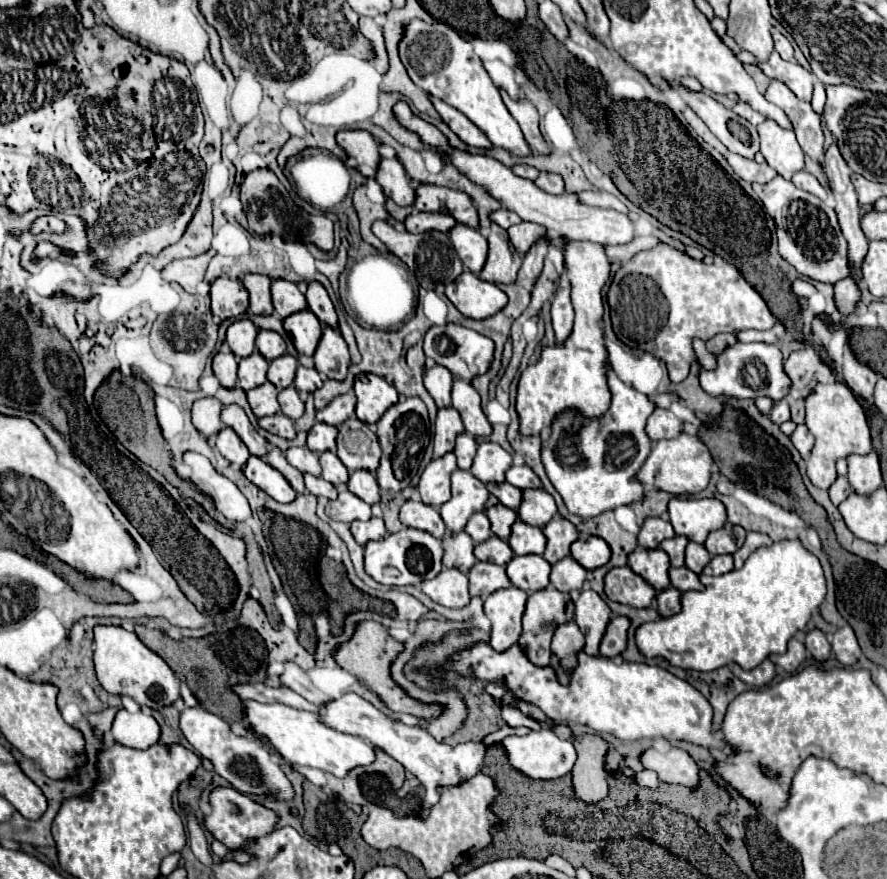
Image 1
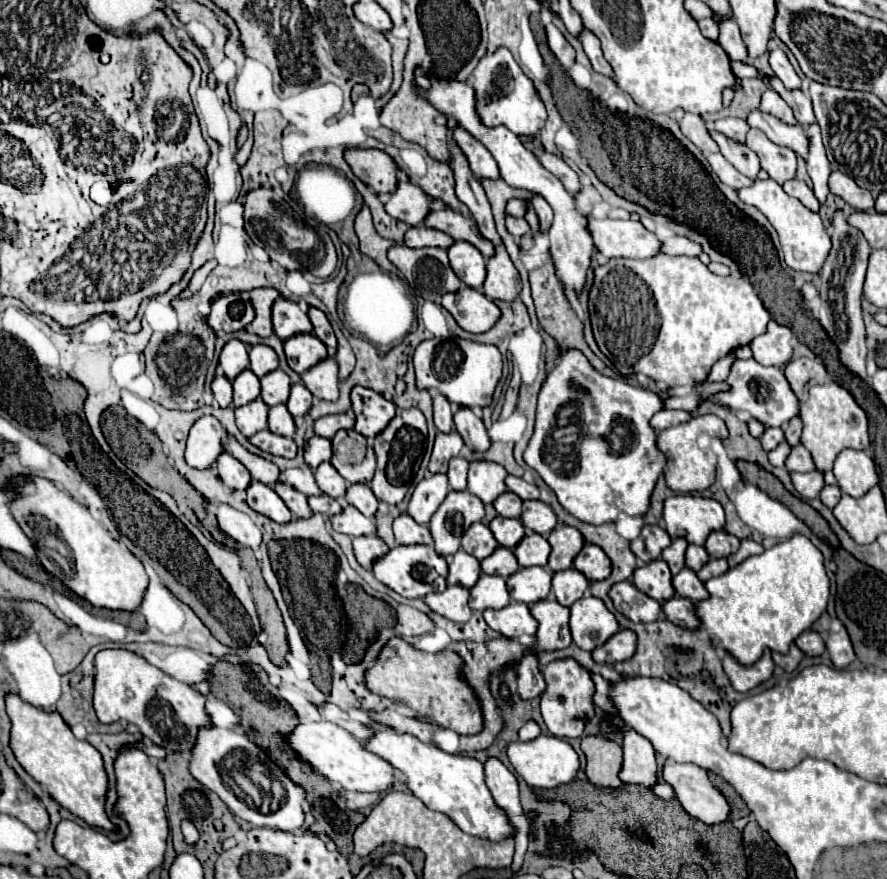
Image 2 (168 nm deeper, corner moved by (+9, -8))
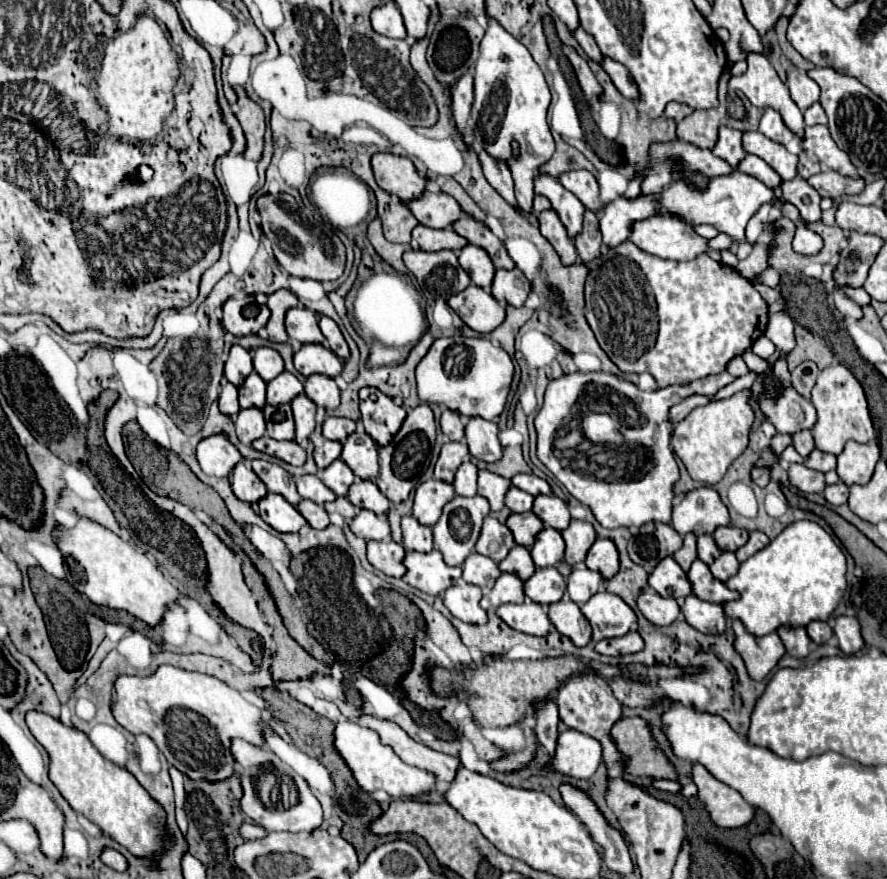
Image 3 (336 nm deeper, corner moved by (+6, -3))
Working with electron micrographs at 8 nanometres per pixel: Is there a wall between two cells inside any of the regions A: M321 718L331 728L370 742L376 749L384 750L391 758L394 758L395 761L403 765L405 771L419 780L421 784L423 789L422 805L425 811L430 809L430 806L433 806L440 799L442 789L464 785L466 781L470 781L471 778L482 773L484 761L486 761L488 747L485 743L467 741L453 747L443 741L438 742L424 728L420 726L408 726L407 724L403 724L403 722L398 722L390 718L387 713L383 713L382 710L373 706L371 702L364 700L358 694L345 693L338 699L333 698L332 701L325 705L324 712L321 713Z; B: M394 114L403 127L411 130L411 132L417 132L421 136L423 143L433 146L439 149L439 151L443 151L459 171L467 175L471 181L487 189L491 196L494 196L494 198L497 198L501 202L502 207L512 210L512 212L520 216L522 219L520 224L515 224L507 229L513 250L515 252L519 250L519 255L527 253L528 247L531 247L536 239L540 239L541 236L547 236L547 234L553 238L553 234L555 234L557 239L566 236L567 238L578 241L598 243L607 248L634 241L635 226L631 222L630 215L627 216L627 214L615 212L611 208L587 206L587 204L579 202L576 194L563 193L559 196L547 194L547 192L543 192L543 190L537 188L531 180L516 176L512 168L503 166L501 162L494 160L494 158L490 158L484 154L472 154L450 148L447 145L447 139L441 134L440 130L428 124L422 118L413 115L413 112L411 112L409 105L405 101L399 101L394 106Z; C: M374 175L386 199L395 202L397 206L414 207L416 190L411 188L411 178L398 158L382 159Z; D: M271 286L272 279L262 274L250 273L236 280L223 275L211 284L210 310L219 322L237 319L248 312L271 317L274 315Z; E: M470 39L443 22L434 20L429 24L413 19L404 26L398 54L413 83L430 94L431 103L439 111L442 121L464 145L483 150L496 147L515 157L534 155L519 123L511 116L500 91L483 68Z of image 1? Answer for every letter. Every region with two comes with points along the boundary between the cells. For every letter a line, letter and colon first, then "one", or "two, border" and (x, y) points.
A: one
B: two, border (522, 221), (538, 223), (547, 233)
C: one
D: two, border (242, 279), (241, 283), (249, 294), (247, 309), (249, 311)
E: two, border (430, 96), (438, 97), (458, 109), (493, 146)

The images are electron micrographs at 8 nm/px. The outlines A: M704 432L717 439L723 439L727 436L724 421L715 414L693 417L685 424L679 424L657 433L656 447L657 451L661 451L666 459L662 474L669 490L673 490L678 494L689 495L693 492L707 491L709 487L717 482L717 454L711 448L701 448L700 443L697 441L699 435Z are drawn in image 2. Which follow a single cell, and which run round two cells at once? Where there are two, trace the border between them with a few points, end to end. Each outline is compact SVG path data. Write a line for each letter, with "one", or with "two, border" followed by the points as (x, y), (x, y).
A: one

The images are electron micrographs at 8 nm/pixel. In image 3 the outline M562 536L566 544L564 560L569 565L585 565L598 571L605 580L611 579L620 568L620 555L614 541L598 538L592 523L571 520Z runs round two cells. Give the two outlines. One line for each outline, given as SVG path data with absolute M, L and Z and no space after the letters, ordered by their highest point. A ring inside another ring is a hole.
M575 519L571 520L565 531L562 531L562 536L566 544L564 560L572 566L583 565L589 549L598 539L592 523Z
M598 538L587 553L583 563L592 571L598 571L605 580L611 579L620 568L620 555L614 541Z

